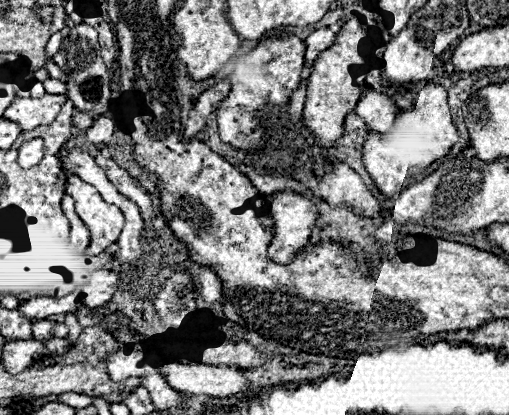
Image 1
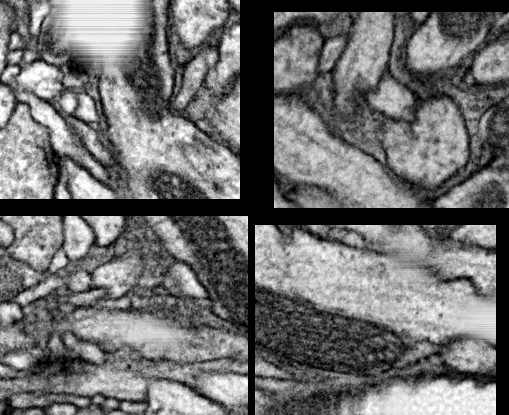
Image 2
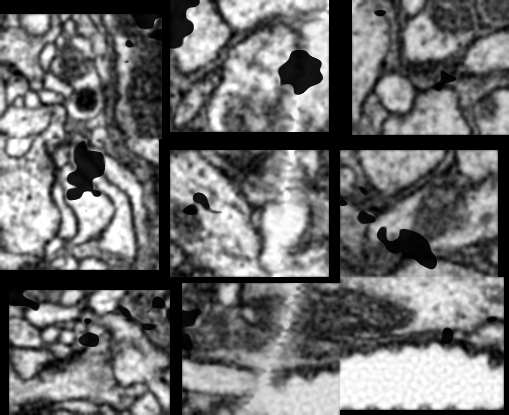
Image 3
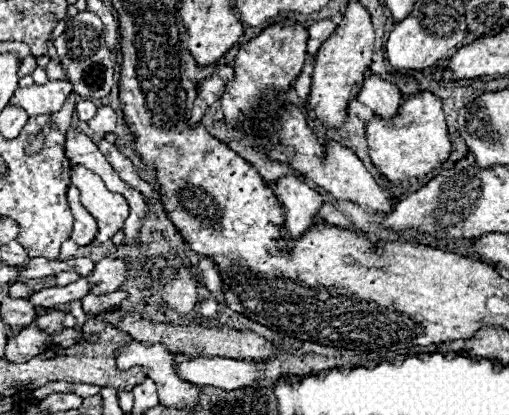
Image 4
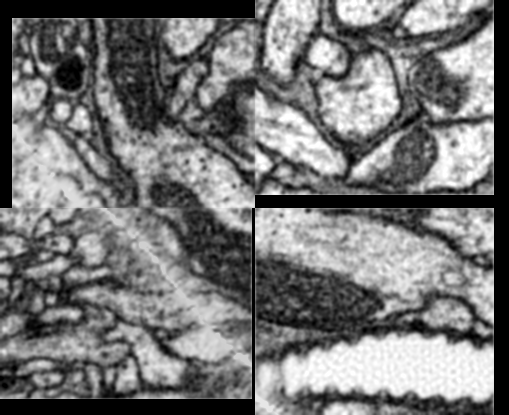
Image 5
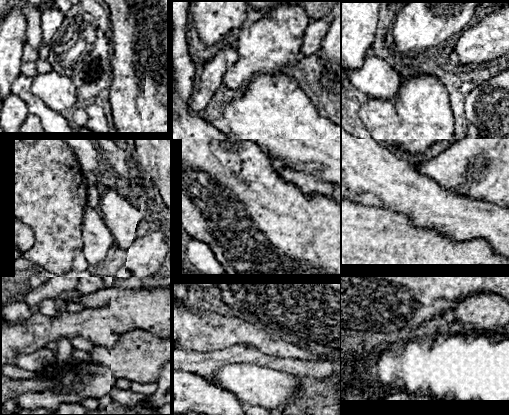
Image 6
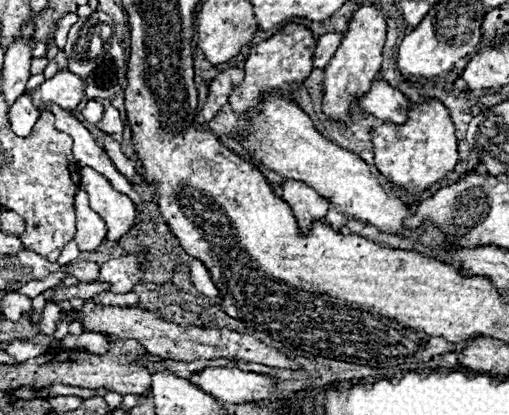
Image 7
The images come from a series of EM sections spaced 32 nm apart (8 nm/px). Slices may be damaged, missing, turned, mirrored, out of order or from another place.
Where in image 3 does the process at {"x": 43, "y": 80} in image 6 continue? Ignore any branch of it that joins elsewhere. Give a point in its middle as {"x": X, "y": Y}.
{"x": 20, "y": 124}

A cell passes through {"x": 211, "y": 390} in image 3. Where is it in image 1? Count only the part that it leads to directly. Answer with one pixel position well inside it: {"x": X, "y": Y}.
{"x": 219, "y": 382}

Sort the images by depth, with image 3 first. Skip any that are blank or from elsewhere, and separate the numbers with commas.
3, 1, 4, 5, 7, 2, 6

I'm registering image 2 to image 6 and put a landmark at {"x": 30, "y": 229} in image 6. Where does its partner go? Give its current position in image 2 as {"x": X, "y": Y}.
{"x": 9, "y": 226}

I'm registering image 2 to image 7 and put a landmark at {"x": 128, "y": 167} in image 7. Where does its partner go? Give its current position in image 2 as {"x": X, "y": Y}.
{"x": 106, "y": 156}

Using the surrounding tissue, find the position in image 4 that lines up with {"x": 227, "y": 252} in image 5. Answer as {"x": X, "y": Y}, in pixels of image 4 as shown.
{"x": 260, "y": 290}

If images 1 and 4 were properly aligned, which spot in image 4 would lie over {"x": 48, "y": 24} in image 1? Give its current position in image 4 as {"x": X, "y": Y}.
{"x": 52, "y": 13}

